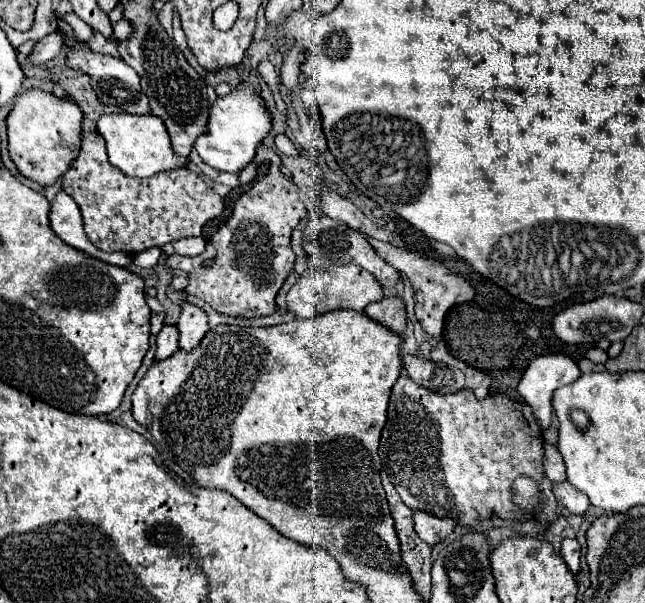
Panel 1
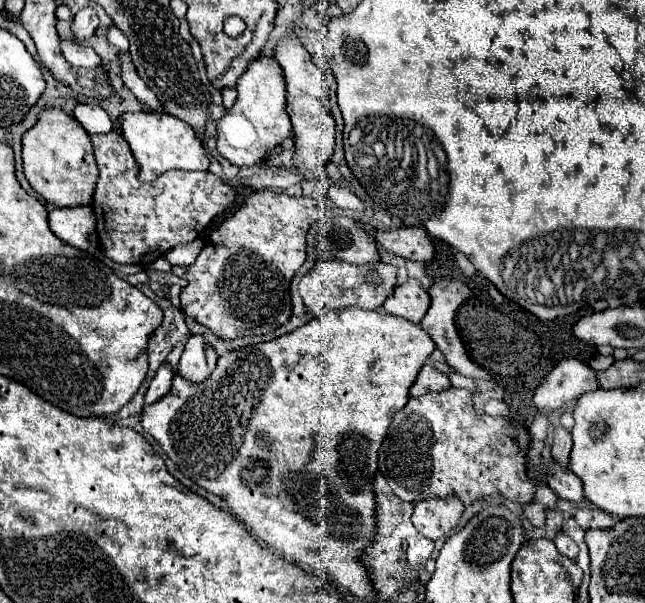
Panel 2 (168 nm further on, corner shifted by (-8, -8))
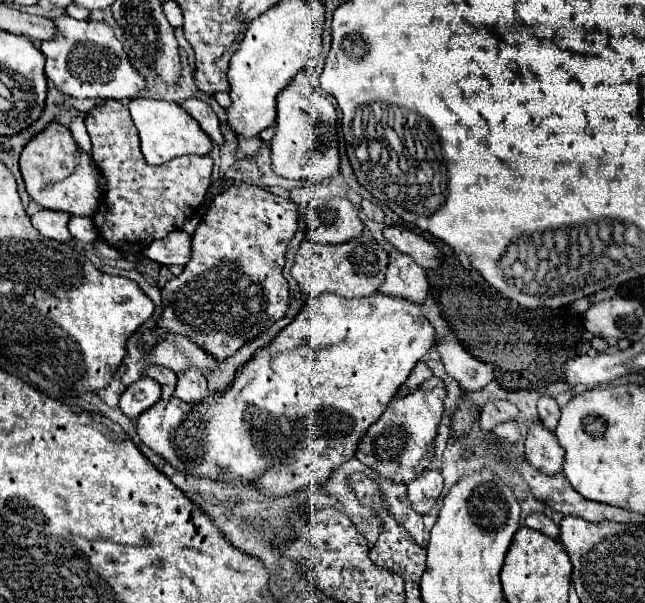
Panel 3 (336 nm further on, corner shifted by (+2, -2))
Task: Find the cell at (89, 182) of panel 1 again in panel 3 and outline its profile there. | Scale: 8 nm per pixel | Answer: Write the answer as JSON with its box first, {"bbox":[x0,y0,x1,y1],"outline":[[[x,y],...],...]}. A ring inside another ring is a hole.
{"bbox":[85,100,211,254],"outline":[[[107,100],[85,118],[91,138],[91,156],[107,180],[93,224],[101,238],[127,254],[141,254],[153,240],[181,230],[185,220],[203,202],[211,186],[211,156],[179,156],[161,166],[149,166],[139,150],[139,136],[129,110],[119,100]]]}

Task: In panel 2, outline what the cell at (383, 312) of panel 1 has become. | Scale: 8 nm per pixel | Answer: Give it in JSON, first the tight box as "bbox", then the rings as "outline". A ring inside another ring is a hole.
{"bbox":[379,278,431,322],"outline":[[[409,278],[407,282],[395,288],[395,292],[385,300],[379,312],[403,316],[411,322],[419,322],[429,310],[429,304],[431,304],[431,298],[427,290],[421,286],[421,282],[415,278]]]}

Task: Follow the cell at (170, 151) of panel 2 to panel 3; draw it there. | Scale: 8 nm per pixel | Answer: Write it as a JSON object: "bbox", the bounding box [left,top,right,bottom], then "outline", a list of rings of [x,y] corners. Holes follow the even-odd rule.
{"bbox":[127,98,213,164],"outline":[[[135,98],[127,104],[127,108],[137,126],[139,140],[141,140],[141,152],[143,152],[147,164],[163,164],[163,162],[169,162],[177,156],[185,156],[185,154],[205,156],[213,148],[209,136],[201,130],[201,126],[187,112],[183,112],[177,106],[177,102]]]}

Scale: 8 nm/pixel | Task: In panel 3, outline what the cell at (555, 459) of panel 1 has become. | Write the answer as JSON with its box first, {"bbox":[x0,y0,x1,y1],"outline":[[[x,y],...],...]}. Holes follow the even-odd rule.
{"bbox":[537,396,559,432],"outline":[[[543,396],[537,404],[537,410],[539,410],[539,420],[545,428],[549,428],[551,432],[555,430],[557,422],[559,422],[559,406],[555,402],[555,398],[549,398],[549,396]]]}

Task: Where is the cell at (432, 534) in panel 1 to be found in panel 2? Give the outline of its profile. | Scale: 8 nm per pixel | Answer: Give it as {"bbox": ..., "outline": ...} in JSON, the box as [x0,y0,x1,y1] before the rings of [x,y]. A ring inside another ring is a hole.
{"bbox":[413,494,463,540],"outline":[[[449,494],[441,500],[429,498],[415,504],[413,526],[429,540],[439,540],[447,536],[459,522],[463,504],[455,494]]]}

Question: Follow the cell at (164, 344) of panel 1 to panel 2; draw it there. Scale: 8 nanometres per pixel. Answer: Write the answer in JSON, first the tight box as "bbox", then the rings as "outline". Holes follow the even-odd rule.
{"bbox":[145,364,173,406],"outline":[[[163,364],[163,368],[159,368],[159,372],[155,374],[155,378],[151,380],[151,384],[145,392],[145,406],[155,404],[157,400],[161,400],[171,390],[171,380],[173,380],[171,366]]]}

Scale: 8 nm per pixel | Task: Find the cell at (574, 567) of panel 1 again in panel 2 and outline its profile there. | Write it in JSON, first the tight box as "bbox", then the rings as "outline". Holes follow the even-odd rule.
{"bbox":[553,532,577,560],"outline":[[[557,532],[557,536],[555,536],[553,542],[555,542],[557,550],[559,550],[563,556],[567,556],[567,558],[571,558],[571,560],[577,558],[577,544],[575,544],[565,532]]]}

